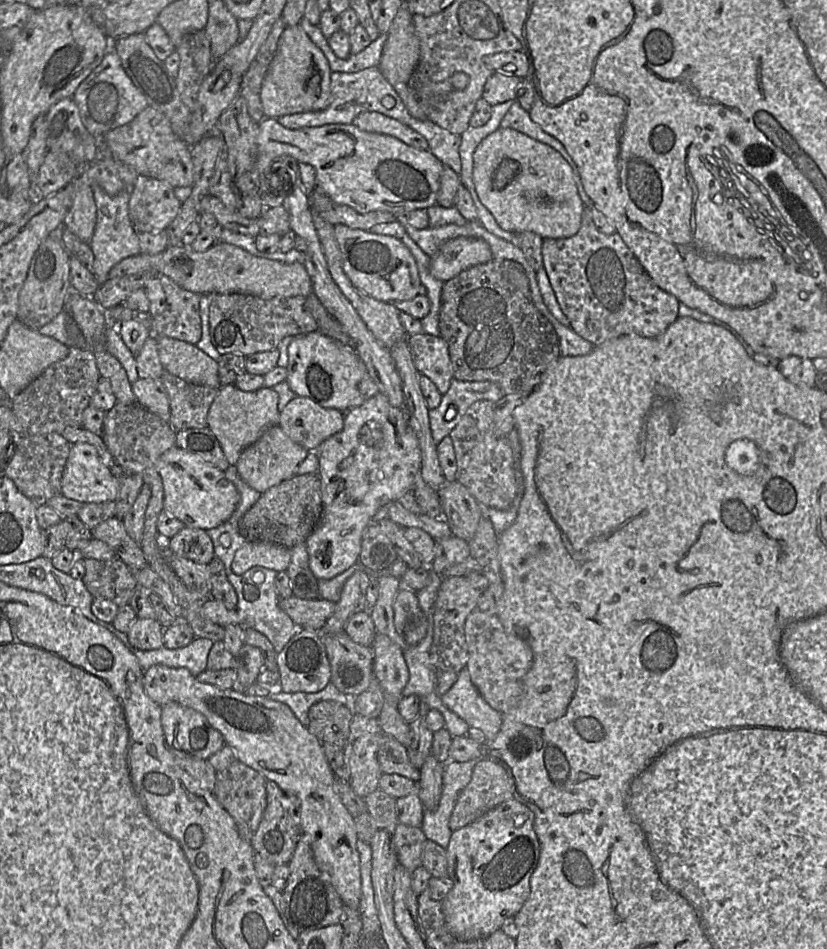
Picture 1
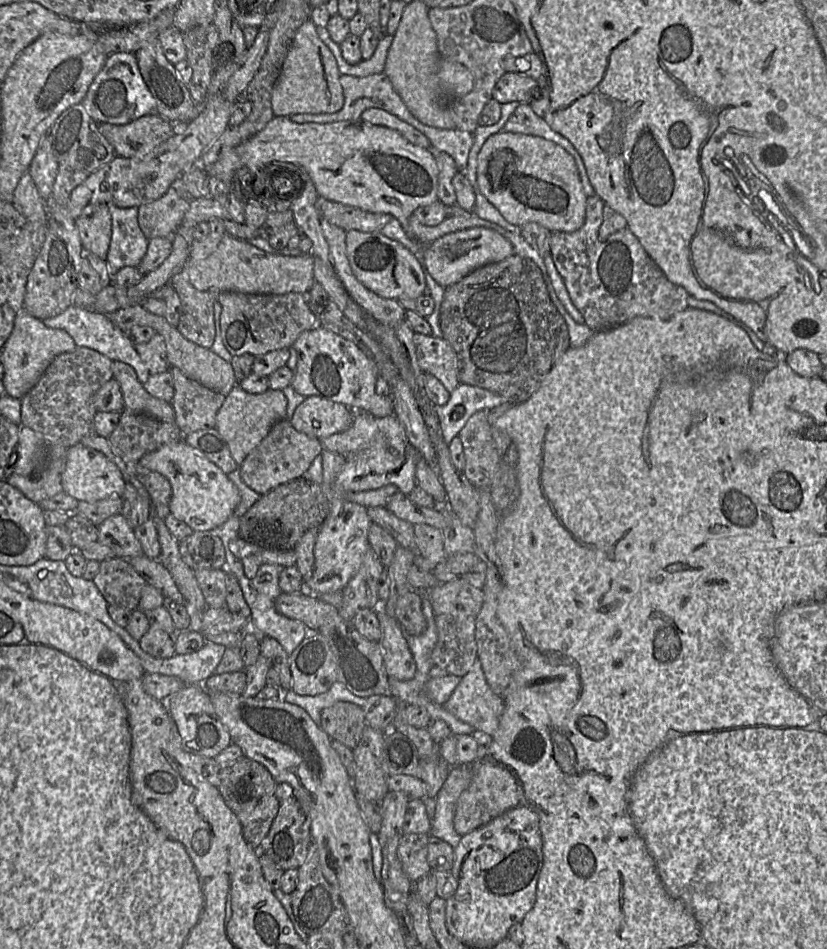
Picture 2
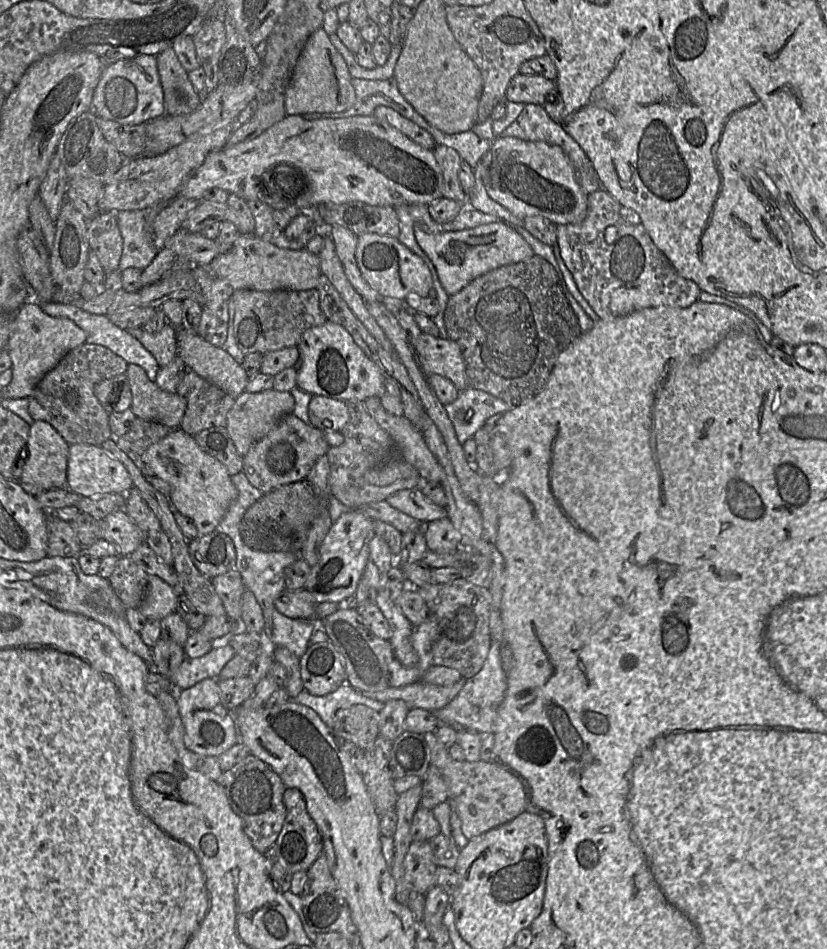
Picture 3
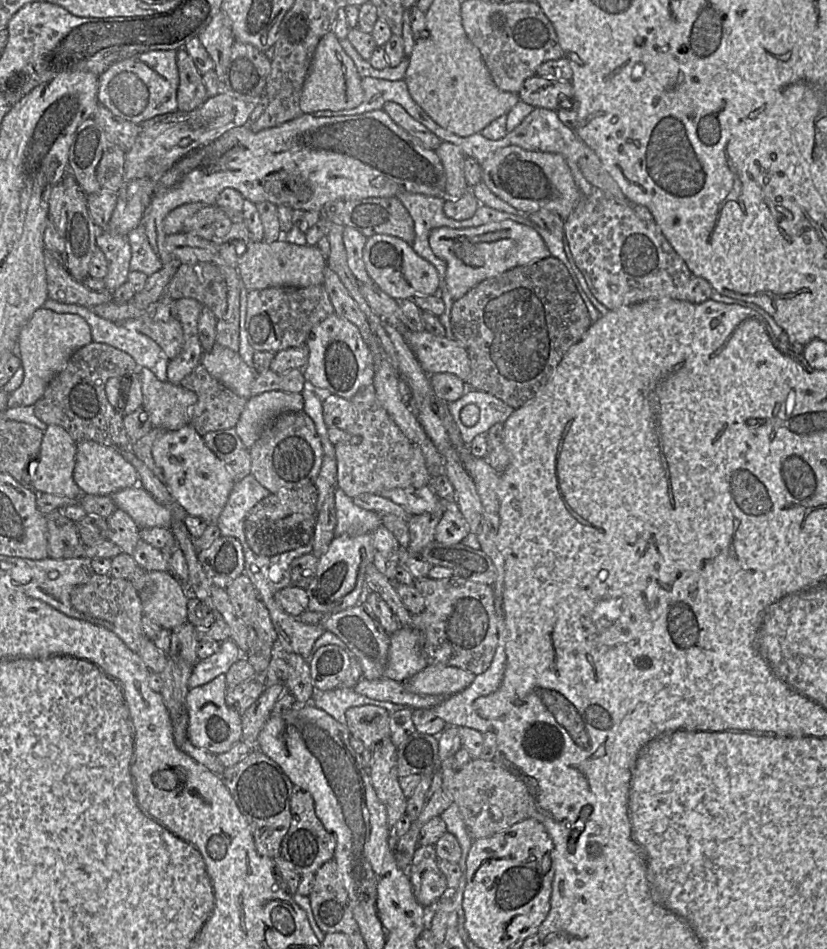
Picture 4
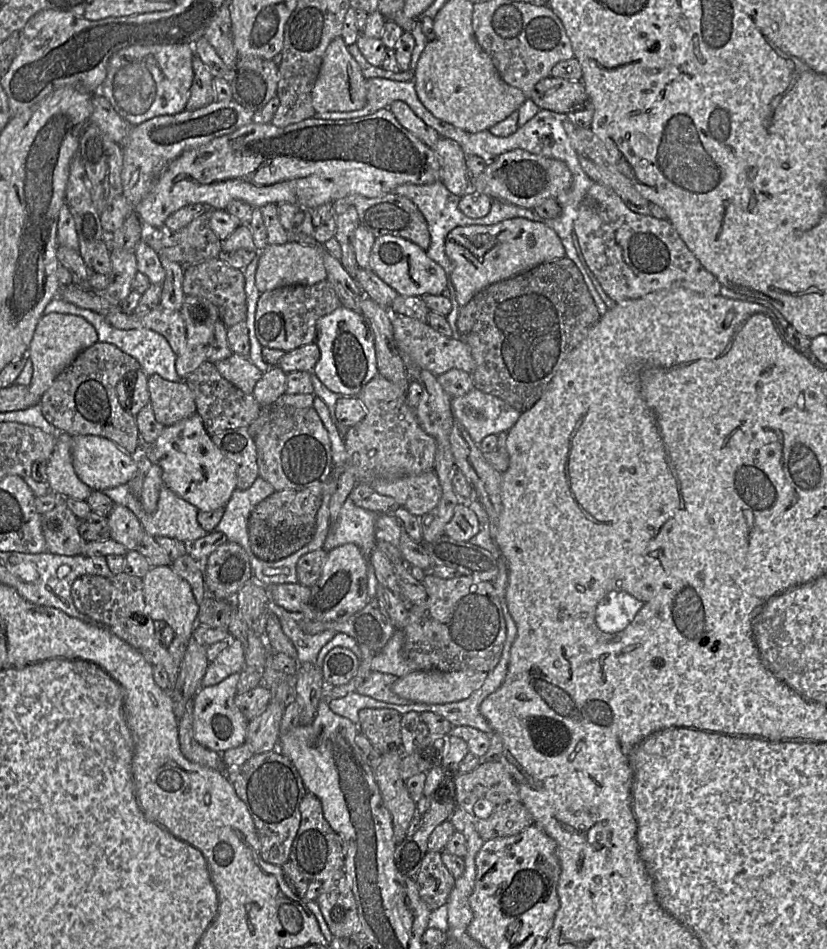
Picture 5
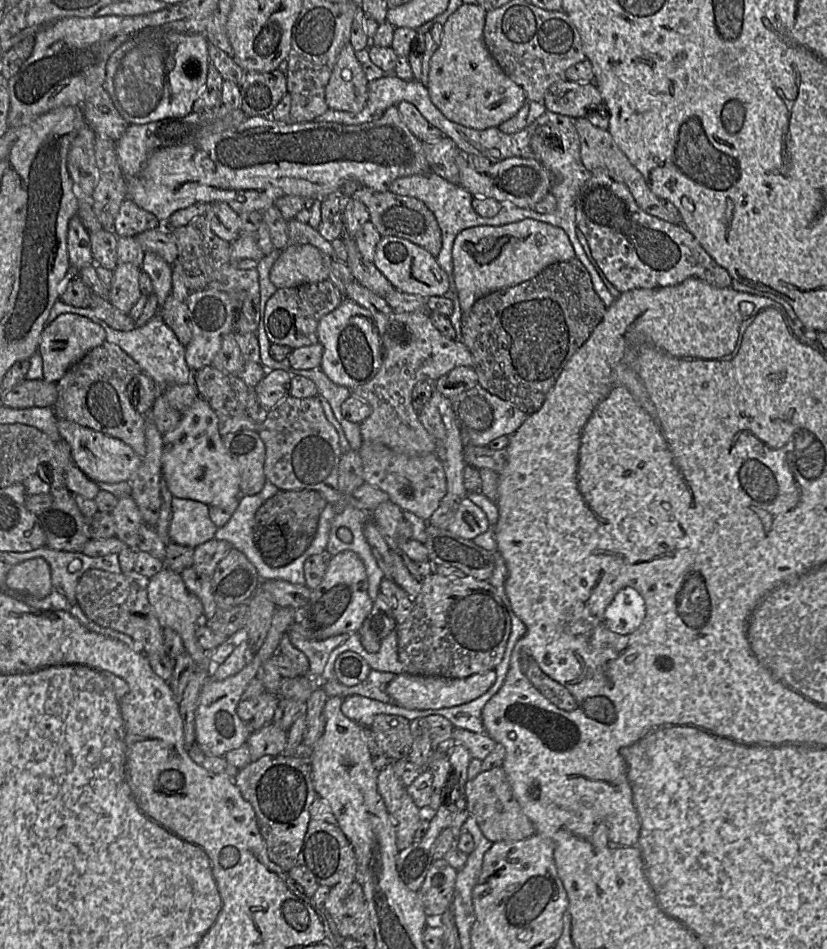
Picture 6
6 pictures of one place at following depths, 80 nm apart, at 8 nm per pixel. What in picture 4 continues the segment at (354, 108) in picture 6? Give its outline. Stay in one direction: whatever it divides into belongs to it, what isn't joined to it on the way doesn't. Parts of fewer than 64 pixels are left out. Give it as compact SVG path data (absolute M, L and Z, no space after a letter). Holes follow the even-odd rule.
M333 32L325 34L319 41L309 73L300 97L303 114L315 114L318 111L344 111L358 107L364 99L362 78L353 60L342 48Z

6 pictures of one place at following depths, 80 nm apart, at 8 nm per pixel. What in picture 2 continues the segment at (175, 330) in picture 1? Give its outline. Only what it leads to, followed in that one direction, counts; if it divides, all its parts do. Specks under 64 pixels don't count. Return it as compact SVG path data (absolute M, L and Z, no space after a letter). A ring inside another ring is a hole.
M183 272L174 275L169 285L181 301L177 330L191 342L210 349L218 331L221 305L217 299L222 291L199 291L186 280Z

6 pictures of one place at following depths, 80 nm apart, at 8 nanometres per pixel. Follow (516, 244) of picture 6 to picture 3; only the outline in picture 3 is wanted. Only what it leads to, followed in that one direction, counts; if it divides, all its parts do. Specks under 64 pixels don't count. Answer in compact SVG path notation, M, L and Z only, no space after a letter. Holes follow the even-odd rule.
M504 222L480 225L475 228L431 233L424 223L414 224L415 240L433 263L439 281L453 295L475 278L501 266L515 264L535 256L525 239Z

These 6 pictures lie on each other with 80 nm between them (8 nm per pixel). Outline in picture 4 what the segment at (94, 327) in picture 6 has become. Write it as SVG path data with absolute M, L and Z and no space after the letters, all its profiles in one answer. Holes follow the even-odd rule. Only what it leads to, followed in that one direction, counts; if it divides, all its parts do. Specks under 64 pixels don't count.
M37 309L21 329L16 353L20 357L24 378L21 385L9 393L9 406L34 405L44 394L53 377L66 365L78 349L92 342L89 324L79 315Z

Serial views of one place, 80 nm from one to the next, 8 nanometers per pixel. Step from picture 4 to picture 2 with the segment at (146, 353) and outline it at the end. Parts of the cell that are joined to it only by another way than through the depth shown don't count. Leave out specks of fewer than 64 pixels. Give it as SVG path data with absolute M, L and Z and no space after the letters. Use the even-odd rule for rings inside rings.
M70 305L62 313L55 317L48 318L43 322L49 328L66 331L73 338L77 347L93 349L104 356L107 356L112 361L117 360L130 365L136 371L137 377L141 383L146 382L150 377L151 374L141 360L128 332L124 332L116 326L109 319L108 315L76 305Z

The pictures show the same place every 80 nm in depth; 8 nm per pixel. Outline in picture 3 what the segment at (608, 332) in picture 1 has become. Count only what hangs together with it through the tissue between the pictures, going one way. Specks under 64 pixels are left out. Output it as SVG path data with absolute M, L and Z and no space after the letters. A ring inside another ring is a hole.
M603 188L588 194L587 215L579 224L557 225L557 245L560 257L571 273L578 291L597 315L598 320L610 320L644 308L687 308L698 300L702 292L699 286L678 274L668 258L656 247L640 223L632 225L621 216L623 206ZM609 226L618 229L613 243L605 239Z

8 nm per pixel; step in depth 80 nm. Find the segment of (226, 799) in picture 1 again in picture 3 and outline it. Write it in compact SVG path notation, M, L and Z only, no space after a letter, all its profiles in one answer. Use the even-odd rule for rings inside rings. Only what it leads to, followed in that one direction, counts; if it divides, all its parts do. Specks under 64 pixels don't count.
M249 753L230 769L222 772L220 779L216 782L225 791L234 813L243 820L244 831L251 840L253 847L262 854L271 855L271 848L275 844L286 818L283 794L287 787L279 775L267 763Z

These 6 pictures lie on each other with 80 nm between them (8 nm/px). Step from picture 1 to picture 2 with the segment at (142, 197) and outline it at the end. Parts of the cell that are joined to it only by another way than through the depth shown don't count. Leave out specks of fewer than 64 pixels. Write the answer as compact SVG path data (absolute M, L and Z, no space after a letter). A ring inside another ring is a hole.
M170 188L157 200L138 207L138 223L148 238L171 238L190 208L190 200Z

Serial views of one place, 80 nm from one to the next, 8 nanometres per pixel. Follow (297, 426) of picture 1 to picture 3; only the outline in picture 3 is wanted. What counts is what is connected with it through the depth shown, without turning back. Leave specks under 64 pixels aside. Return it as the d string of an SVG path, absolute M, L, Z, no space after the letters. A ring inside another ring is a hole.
M312 396L308 405L308 419L312 427L341 432L349 421L350 412L345 401L326 396Z

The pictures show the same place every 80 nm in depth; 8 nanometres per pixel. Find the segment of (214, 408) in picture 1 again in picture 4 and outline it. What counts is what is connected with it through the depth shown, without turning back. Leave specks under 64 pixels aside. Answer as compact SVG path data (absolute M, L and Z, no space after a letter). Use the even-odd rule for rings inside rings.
M273 390L252 395L234 427L243 444L250 448L262 431L281 413L303 409L301 393Z

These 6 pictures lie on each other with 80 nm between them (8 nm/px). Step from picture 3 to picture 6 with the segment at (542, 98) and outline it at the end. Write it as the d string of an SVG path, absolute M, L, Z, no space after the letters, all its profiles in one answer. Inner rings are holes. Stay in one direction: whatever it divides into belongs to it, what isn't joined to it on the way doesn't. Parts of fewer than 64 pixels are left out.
M563 80L550 86L543 104L550 112L584 118L590 110L601 107L603 100L594 83Z

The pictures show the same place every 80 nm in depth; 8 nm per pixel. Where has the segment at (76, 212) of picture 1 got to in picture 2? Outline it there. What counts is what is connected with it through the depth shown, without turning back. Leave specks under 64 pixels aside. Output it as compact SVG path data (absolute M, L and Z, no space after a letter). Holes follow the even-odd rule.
M99 204L90 215L80 215L74 224L85 251L106 259L112 234L112 219L106 204Z

